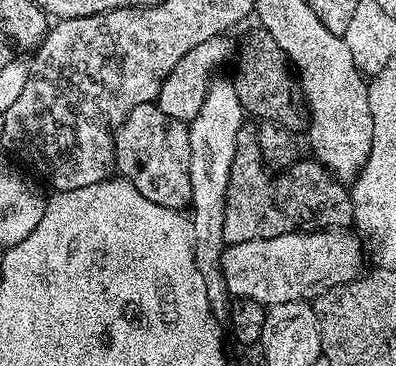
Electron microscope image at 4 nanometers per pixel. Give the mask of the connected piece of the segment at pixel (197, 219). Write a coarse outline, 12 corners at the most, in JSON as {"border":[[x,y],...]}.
{"border":[[232,81],[209,84],[188,123],[195,264],[228,319],[225,197],[247,115]]}

